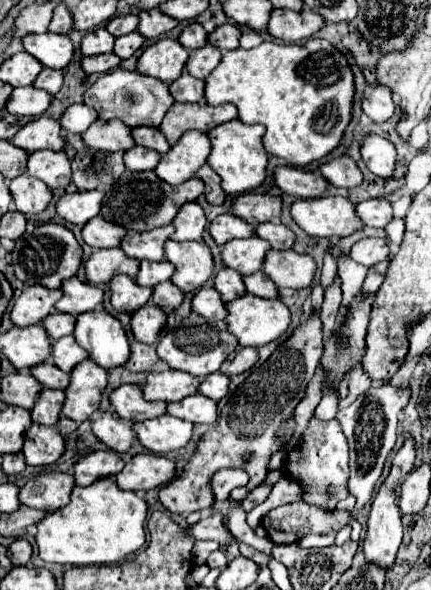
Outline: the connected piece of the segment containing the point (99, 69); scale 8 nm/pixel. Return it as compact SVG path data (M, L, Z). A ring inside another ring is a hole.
M99 54L99 56L89 56L81 60L81 66L85 68L85 72L89 74L107 74L115 68L119 68L121 58L117 54Z

